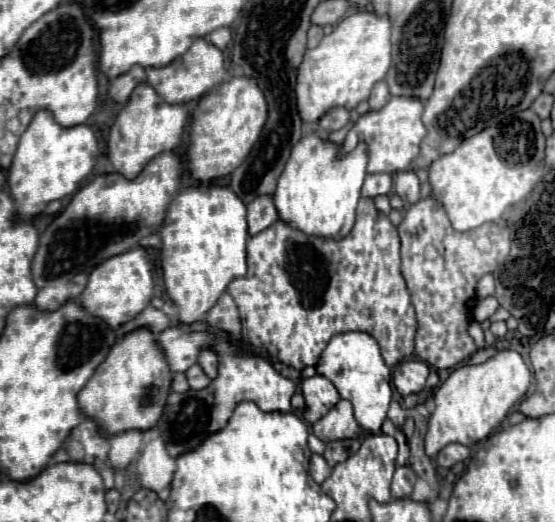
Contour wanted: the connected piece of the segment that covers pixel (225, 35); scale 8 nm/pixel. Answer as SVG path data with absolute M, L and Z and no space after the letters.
M220 28L220 30L214 30L210 36L206 36L210 42L214 42L218 48L226 48L228 46L228 42L230 42L230 38L232 38L232 32L230 32L230 28Z

